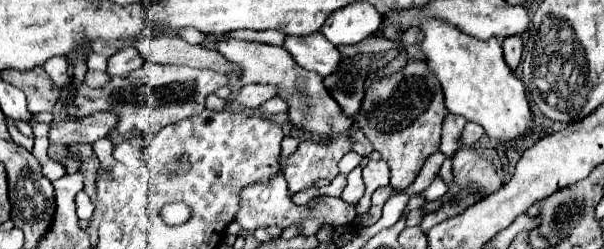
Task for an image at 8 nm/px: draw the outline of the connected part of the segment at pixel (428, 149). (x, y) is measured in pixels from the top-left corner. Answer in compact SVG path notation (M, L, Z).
M407 61L405 69L373 83L365 93L355 121L365 137L373 143L373 149L381 153L383 161L387 161L393 189L407 189L415 181L425 159L439 151L441 123L447 113L449 111L443 105L443 91L439 89L439 81L427 73L425 61Z

